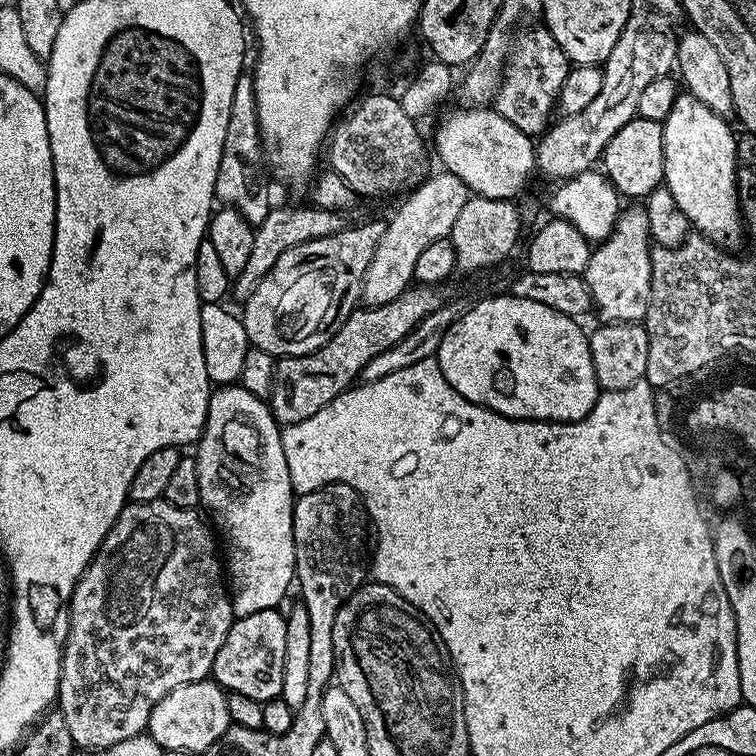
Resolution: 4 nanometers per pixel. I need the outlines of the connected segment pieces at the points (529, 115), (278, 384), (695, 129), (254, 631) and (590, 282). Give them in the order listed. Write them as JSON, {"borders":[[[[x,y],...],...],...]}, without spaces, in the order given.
{"borders":[[[[532,26],[515,37],[512,51],[504,65],[504,76],[496,92],[494,107],[510,126],[518,126],[528,136],[539,137],[553,119],[552,108],[557,107],[562,84],[570,67],[567,54],[554,42],[546,26]]],[[[413,283],[405,292],[398,294],[394,302],[386,302],[382,306],[360,306],[350,314],[350,318],[316,352],[305,356],[281,356],[276,361],[274,370],[274,386],[270,397],[272,416],[281,426],[306,422],[306,418],[314,418],[322,406],[326,406],[334,398],[338,398],[360,380],[360,372],[370,362],[370,358],[378,358],[382,350],[390,350],[394,342],[402,342],[418,322],[422,322],[430,314],[444,307],[443,287],[435,284]]],[[[691,94],[677,95],[674,106],[668,117],[663,120],[664,126],[664,184],[674,194],[682,214],[686,214],[689,225],[699,235],[725,249],[736,250],[740,244],[740,235],[746,232],[742,219],[742,201],[736,192],[736,142],[737,133],[732,133],[729,121],[714,114],[710,106],[698,102]]],[[[271,608],[258,610],[258,614],[233,619],[226,634],[226,642],[214,657],[211,679],[225,693],[242,694],[251,700],[267,702],[279,697],[282,690],[282,670],[286,666],[286,616]]],[[[636,206],[636,208],[625,207],[617,218],[611,234],[591,249],[589,264],[582,273],[582,279],[588,285],[588,294],[592,298],[594,312],[601,316],[599,318],[601,321],[610,324],[643,321],[650,298],[650,254],[653,247],[648,218],[643,207]]]]}

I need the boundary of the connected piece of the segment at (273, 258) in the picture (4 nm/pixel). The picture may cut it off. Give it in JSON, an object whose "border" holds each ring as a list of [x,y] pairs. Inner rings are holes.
{"border":[[[274,206],[270,210],[270,214],[266,214],[264,221],[255,225],[254,247],[250,258],[246,262],[246,267],[242,269],[242,274],[238,274],[234,278],[234,283],[230,288],[231,295],[233,297],[236,295],[237,301],[243,302],[250,298],[254,286],[258,286],[258,282],[262,282],[262,278],[266,278],[266,274],[274,266],[274,262],[278,262],[278,258],[283,252],[302,242],[310,242],[314,238],[326,238],[345,227],[346,220],[343,220],[340,212],[331,212],[315,206],[307,207],[280,208],[280,206]]]}

